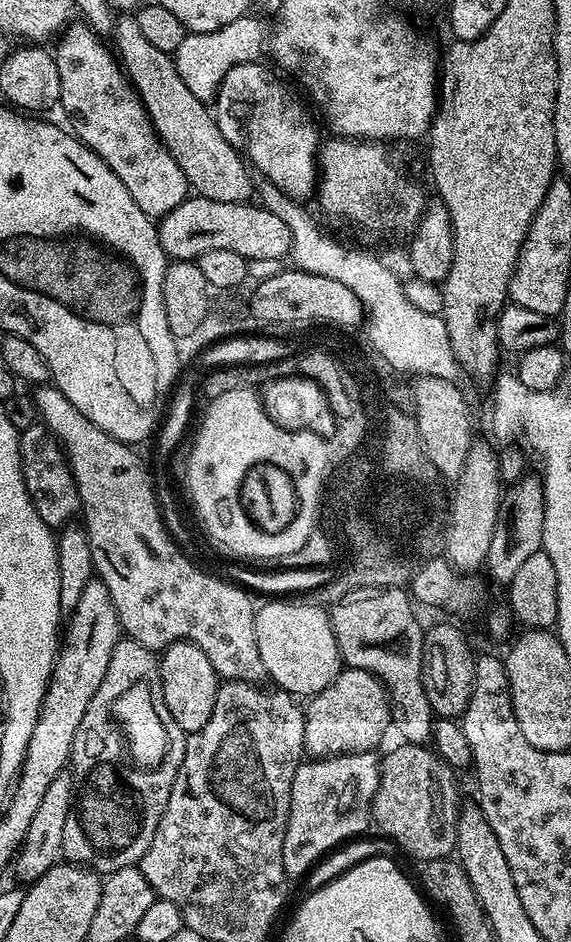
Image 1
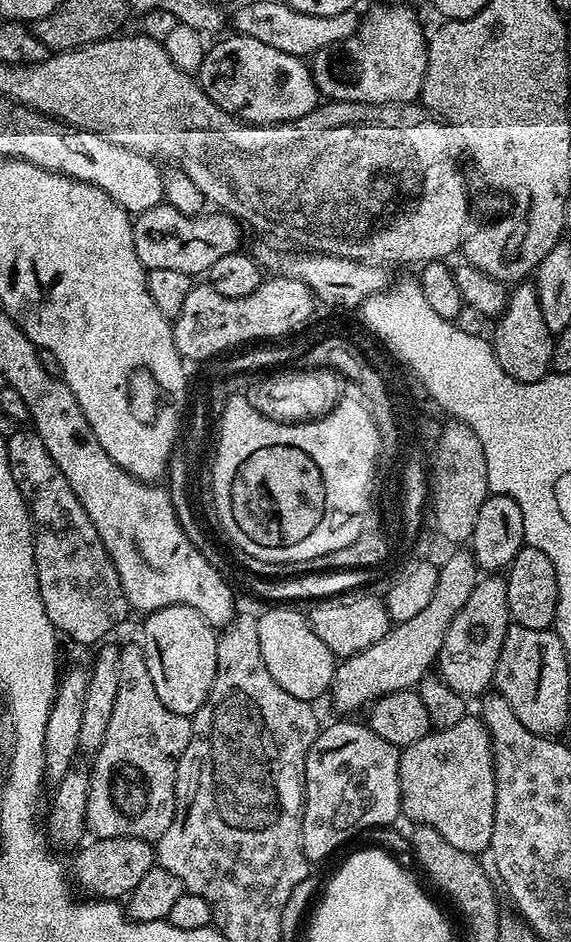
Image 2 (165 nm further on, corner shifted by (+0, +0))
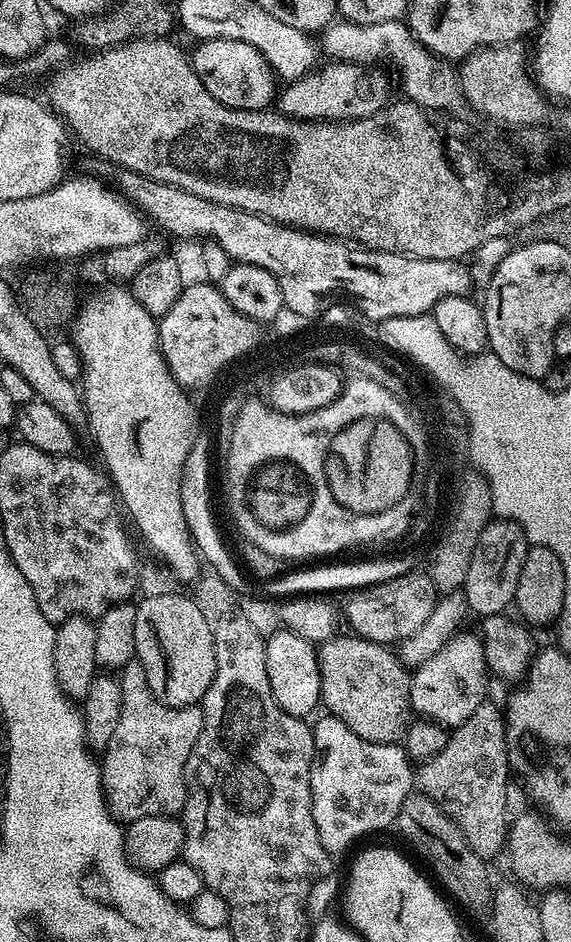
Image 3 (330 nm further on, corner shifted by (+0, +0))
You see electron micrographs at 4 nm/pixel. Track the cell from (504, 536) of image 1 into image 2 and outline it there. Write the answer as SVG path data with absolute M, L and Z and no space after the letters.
M488 574L477 579L474 594L466 598L466 606L458 610L454 622L450 622L450 630L446 630L446 642L442 642L438 661L438 675L445 686L459 696L479 697L493 687L498 654L502 654L502 642L510 627L507 585L507 579L500 574Z

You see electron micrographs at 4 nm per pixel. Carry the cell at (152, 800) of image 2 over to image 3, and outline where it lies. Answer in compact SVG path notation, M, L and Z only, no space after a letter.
M137 659L122 669L118 679L122 690L122 715L118 717L118 727L100 764L104 803L120 822L183 813L188 797L184 771L198 742L198 734L202 734L203 707L164 707L149 690L146 674Z

